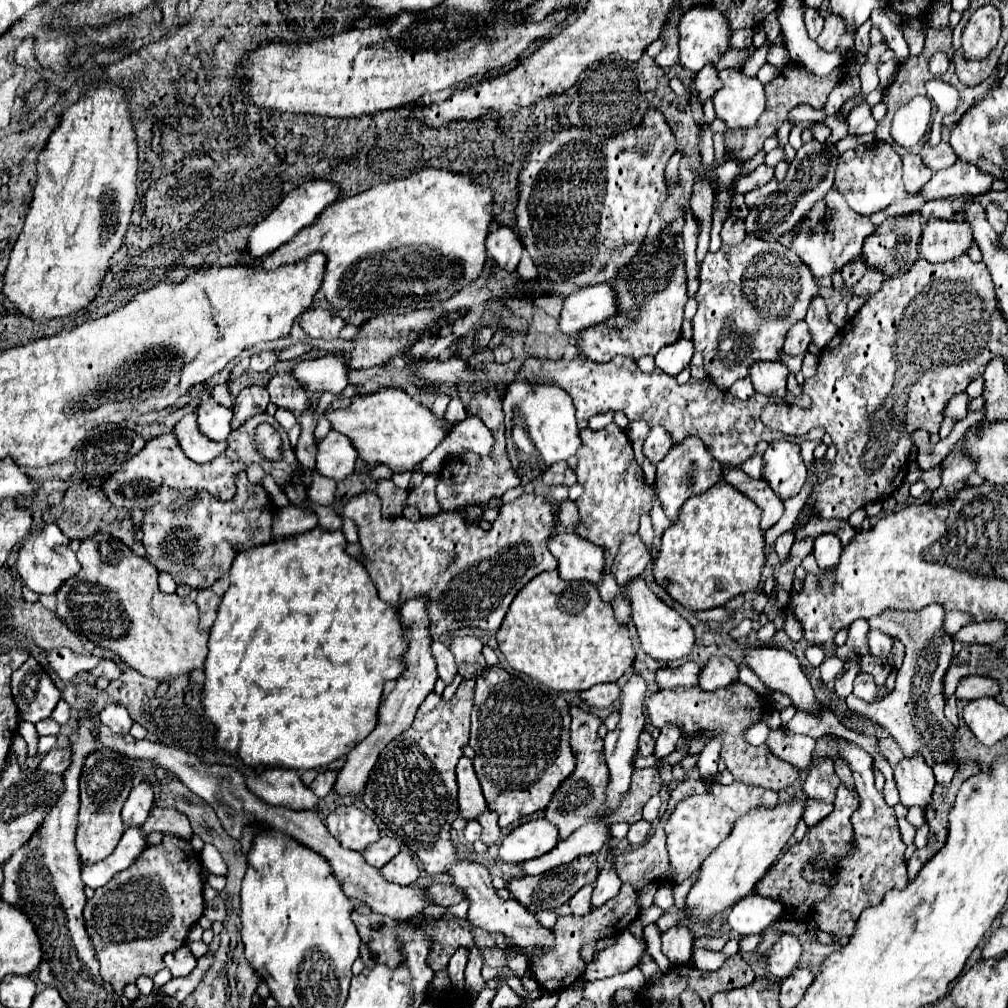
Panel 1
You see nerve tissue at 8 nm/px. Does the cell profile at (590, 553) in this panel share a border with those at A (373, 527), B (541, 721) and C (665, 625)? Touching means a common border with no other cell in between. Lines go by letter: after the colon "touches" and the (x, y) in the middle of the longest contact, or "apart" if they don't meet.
A: touches (552, 552)
B: apart
C: apart

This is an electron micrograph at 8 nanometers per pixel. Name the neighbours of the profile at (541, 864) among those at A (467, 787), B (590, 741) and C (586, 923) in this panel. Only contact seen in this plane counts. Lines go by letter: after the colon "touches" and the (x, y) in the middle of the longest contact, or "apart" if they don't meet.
A: apart
B: touches (580, 826)
C: apart

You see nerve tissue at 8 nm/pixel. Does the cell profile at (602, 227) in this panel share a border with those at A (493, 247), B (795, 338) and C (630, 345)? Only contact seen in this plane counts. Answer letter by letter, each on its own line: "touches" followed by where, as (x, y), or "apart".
A: touches (520, 241)
B: apart
C: touches (620, 268)

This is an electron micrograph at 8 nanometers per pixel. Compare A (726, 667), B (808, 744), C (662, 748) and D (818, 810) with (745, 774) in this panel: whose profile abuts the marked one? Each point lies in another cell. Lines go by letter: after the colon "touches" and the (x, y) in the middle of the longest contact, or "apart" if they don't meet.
A: touches (718, 688)
B: touches (780, 757)
C: touches (675, 724)
D: apart

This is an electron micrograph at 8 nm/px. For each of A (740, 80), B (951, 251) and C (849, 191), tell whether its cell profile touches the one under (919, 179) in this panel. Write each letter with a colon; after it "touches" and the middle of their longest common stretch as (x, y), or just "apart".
A: apart
B: apart
C: touches (901, 176)

